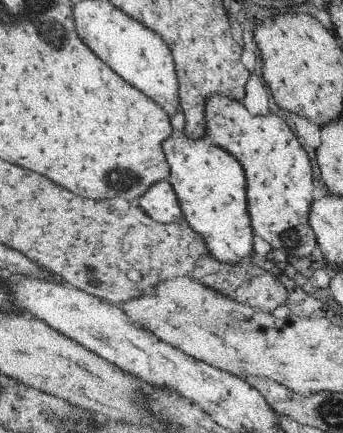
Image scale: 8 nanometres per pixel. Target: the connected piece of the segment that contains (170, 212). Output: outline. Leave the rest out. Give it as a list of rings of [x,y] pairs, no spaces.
[[[166,179],[150,184],[150,187],[136,199],[138,207],[152,220],[161,224],[171,224],[182,217],[174,190]]]

